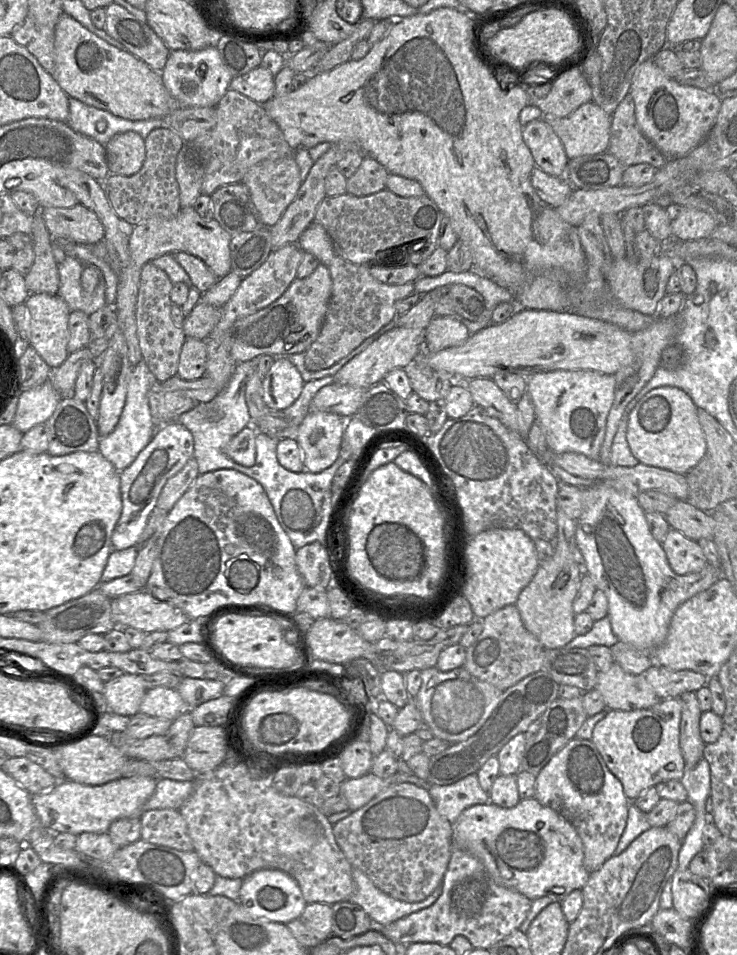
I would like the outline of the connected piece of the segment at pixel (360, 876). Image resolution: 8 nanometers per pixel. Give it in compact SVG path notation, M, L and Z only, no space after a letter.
M352 869L355 891L349 902L359 905L371 918L371 927L380 928L410 914L432 906L443 892L443 881L421 902L409 903L395 899L380 890L360 869Z

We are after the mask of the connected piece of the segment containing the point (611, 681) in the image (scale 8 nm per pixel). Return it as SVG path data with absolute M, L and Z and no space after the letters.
M616 663L606 671L599 671L596 685L593 689L596 689L601 694L606 708L612 710L633 711L648 709L660 701L652 686L642 674L627 673Z

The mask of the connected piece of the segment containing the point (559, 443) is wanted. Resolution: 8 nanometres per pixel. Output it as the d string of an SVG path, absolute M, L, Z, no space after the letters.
M555 370L532 374L527 379L526 393L534 405L548 449L558 454L574 452L599 460L615 388L614 375L591 370Z

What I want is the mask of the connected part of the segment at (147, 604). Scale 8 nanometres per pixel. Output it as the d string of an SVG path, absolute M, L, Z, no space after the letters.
M145 589L111 599L111 614L118 627L133 627L145 633L170 631L185 623L188 617L171 604L158 600Z

